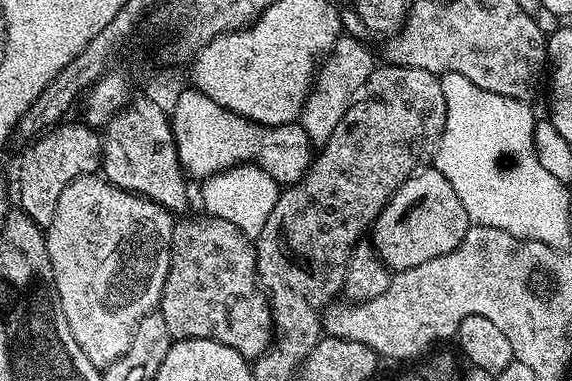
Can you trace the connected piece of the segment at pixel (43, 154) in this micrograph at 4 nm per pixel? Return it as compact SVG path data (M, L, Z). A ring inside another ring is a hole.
M63 122L57 127L50 128L49 131L38 136L29 144L30 147L22 155L18 167L18 199L20 202L20 210L28 217L32 217L32 221L37 227L47 228L52 225L52 217L56 213L56 201L60 201L60 193L64 193L64 189L68 189L68 185L72 181L76 181L85 175L95 174L102 165L102 137L101 134L95 133L91 128L83 125L81 122L70 123Z

